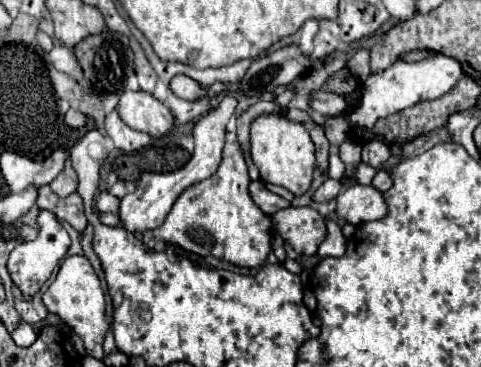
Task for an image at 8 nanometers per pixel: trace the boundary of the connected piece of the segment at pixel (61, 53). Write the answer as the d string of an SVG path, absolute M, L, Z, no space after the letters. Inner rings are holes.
M55 46L51 52L51 62L53 66L59 70L59 72L65 72L69 74L73 80L77 80L79 84L83 84L83 72L79 68L79 62L75 58L75 54L71 50L67 50L65 46Z

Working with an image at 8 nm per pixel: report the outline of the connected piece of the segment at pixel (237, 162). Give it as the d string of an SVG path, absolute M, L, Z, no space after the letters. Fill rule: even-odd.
M227 134L227 150L223 152L223 162L221 168L209 176L203 182L197 182L193 186L189 186L173 204L169 216L165 218L165 222L157 228L157 230L149 230L143 238L143 244L149 252L155 252L155 244L157 242L165 242L165 244L175 244L179 248L183 248L185 252L193 252L199 254L201 258L207 256L215 256L215 258L225 258L225 262L237 264L237 266L245 266L245 268L259 268L265 260L267 254L271 250L271 236L273 236L273 224L271 218L261 212L261 208L251 200L249 194L249 174L247 174L247 164L243 160L239 142L235 134Z

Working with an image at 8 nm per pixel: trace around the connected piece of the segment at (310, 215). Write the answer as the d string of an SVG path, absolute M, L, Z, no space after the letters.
M289 206L285 210L279 210L271 218L275 230L283 236L283 240L287 240L293 246L297 254L305 254L305 256L315 254L319 244L327 236L323 216L309 206L303 208Z

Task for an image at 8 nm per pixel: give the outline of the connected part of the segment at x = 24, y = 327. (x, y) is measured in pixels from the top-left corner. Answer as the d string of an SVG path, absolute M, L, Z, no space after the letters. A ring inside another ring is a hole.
M19 322L17 328L13 330L13 340L17 346L31 346L37 338L37 332L29 322Z

